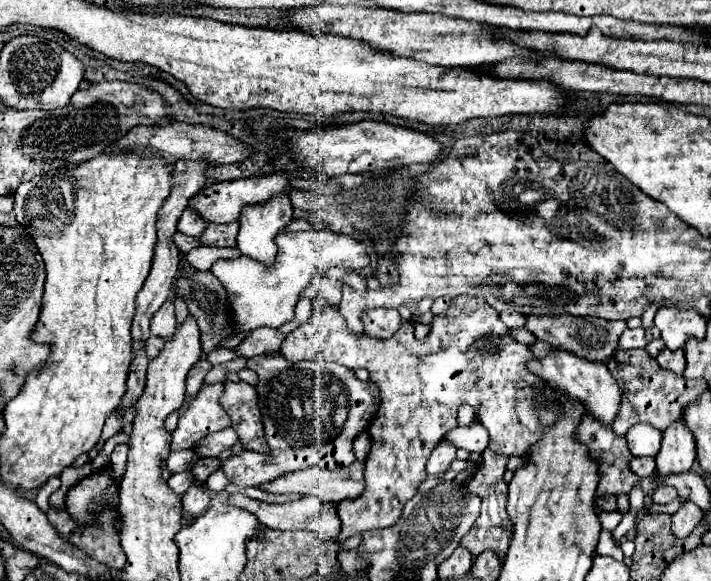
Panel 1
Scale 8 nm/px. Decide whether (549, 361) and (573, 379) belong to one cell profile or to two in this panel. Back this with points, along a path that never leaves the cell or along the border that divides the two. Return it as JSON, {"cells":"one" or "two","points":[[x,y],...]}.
{"cells":"one","points":[[561,381]]}

